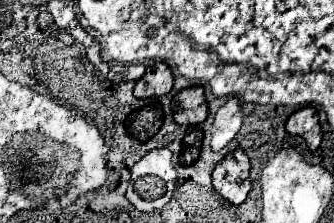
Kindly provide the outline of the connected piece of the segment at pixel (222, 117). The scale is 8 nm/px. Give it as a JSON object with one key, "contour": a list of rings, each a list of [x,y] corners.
{"contour":[[[233,97],[217,111],[215,125],[213,125],[213,143],[211,143],[213,151],[221,151],[229,141],[233,141],[241,125],[243,125],[241,103],[237,97]]]}

